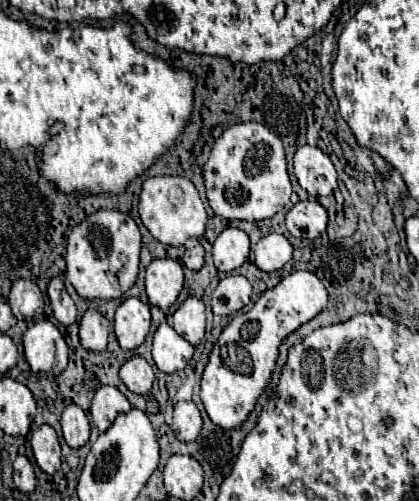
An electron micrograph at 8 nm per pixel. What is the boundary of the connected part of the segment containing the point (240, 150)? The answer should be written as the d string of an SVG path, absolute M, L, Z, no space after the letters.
M256 121L226 127L204 163L204 185L212 211L224 219L262 221L272 217L284 209L292 193L282 141Z

